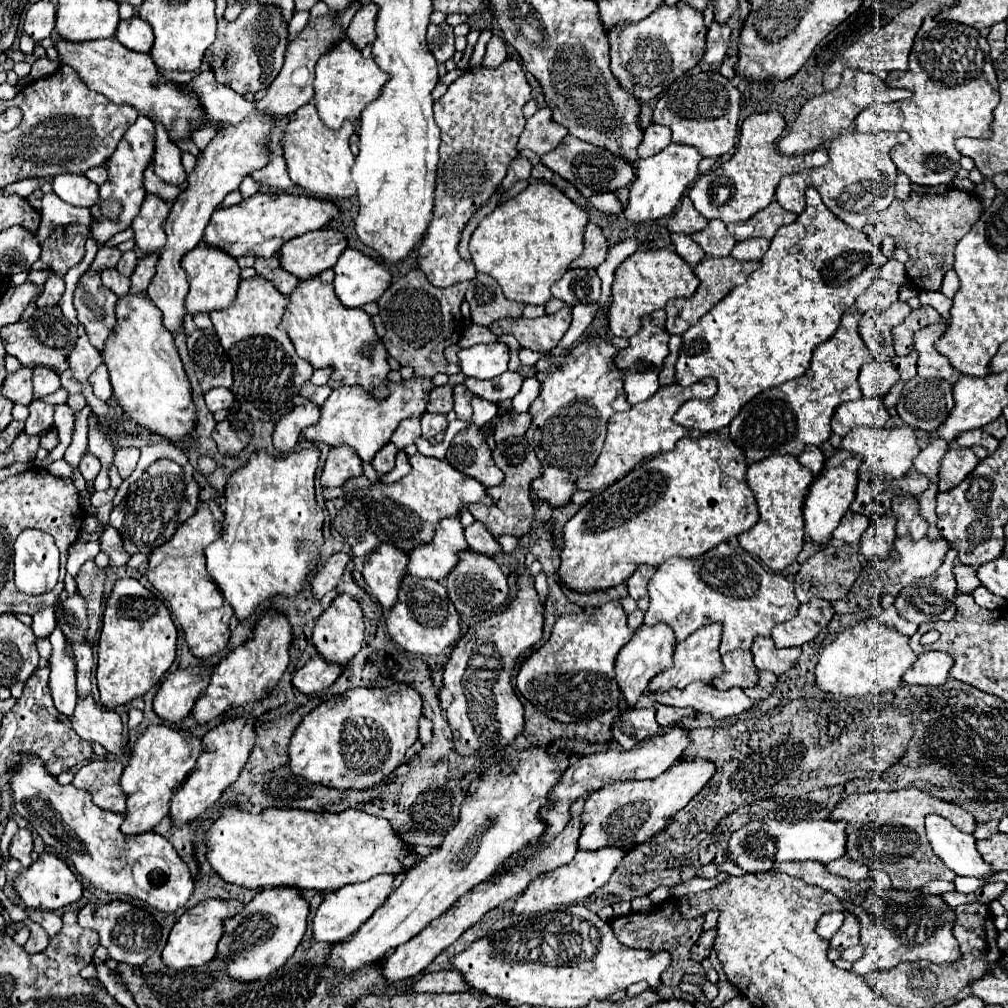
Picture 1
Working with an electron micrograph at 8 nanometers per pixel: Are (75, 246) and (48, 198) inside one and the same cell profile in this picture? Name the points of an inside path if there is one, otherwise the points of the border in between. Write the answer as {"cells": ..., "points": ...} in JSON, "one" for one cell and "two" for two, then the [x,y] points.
{"cells":"two","points":[[41,244],[54,233],[57,227],[69,223],[78,223],[88,227],[90,230]]}

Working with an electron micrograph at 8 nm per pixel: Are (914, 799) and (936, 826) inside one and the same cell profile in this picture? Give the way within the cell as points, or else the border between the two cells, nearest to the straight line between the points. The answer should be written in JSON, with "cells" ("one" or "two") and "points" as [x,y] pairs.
{"cells":"two","points":[[930,845],[925,829],[927,815],[940,815],[945,817],[945,819],[949,819],[956,826]]}

